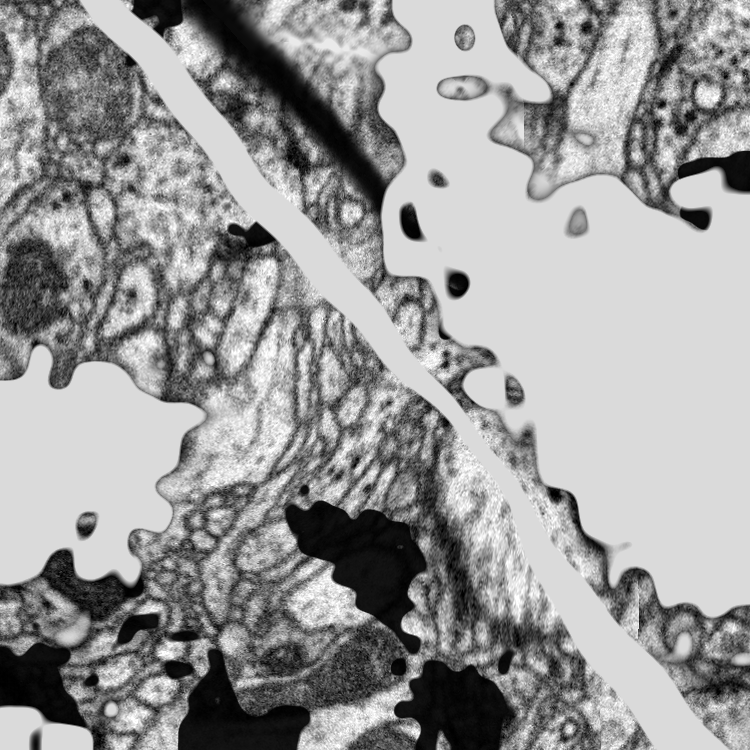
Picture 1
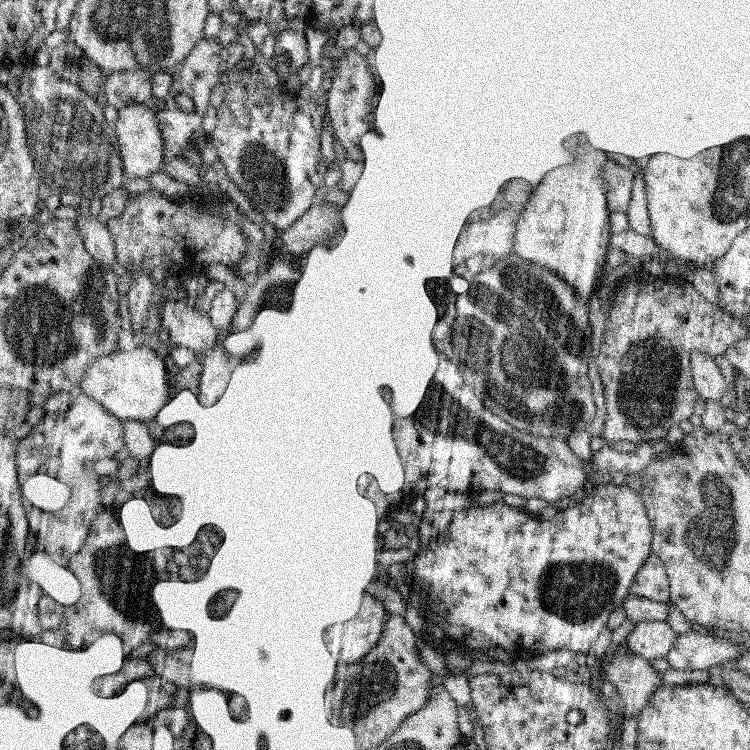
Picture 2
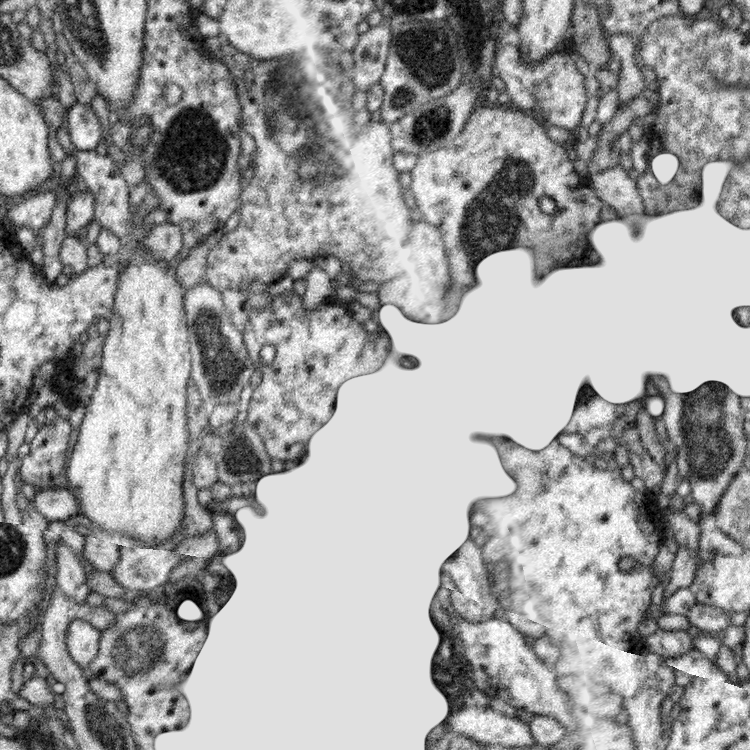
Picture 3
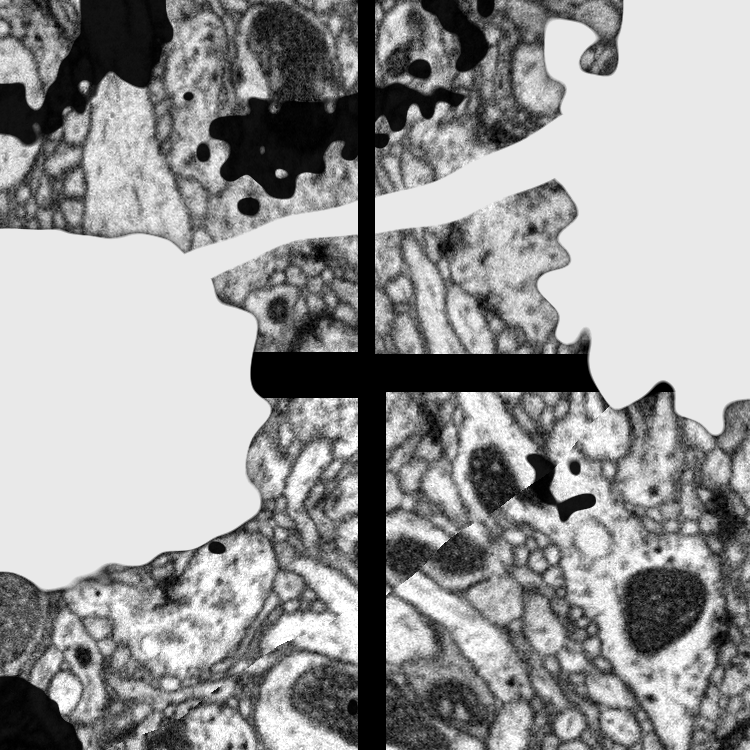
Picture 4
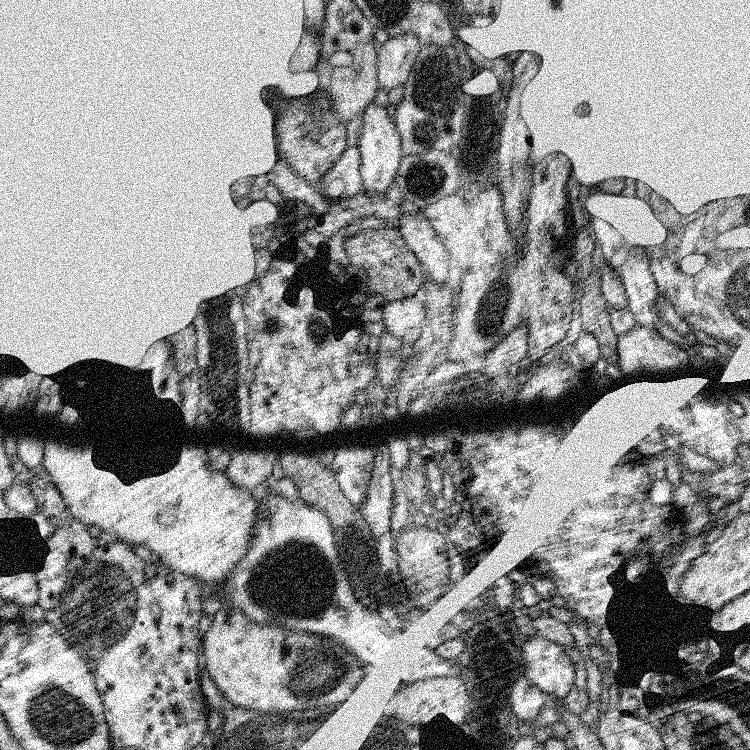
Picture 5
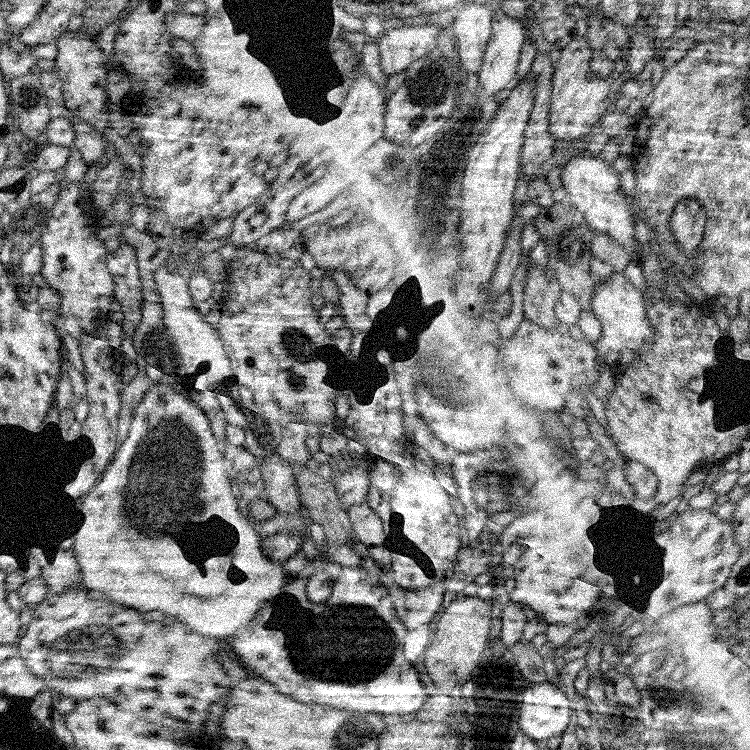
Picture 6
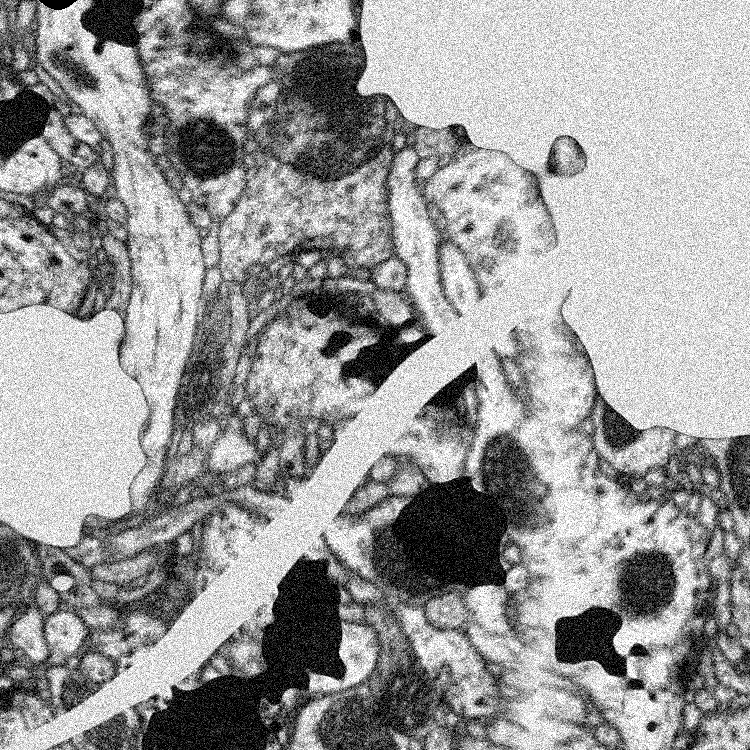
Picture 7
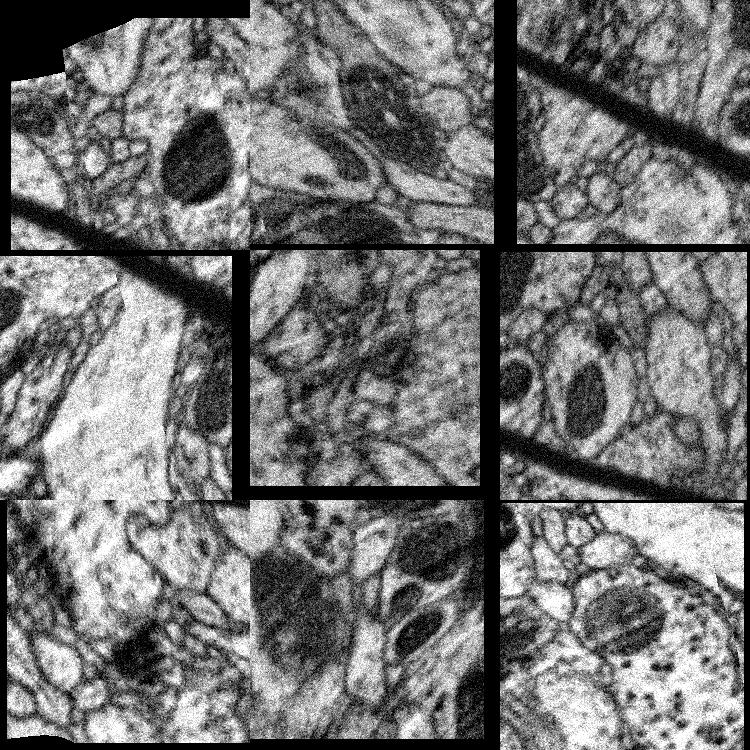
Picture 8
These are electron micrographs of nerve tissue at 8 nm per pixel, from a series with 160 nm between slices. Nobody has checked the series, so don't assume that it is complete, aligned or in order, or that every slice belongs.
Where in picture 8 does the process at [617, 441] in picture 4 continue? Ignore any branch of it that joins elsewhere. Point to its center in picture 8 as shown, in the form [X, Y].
[513, 397]

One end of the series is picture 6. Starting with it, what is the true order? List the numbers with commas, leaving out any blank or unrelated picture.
6, 5, 8, 3, 7, 4, 1, 2

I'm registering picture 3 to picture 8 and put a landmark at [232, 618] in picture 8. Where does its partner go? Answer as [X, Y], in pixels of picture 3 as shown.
[702, 616]

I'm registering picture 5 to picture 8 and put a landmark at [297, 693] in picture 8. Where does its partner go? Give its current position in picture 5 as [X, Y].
[313, 176]

